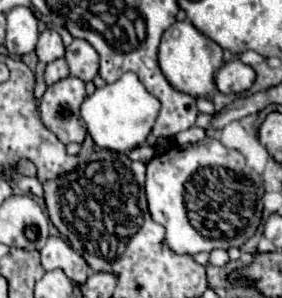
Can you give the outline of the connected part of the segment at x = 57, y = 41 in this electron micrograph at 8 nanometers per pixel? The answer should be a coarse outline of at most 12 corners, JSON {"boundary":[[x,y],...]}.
{"boundary":[[44,30],[36,54],[44,64],[64,56],[56,30]]}

